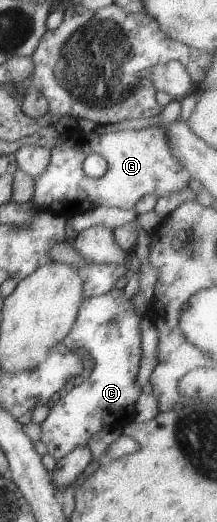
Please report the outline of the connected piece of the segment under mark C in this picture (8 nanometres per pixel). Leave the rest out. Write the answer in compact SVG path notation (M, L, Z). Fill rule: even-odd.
M115 287L106 295L83 299L76 321L63 342L73 352L82 347L88 350L94 366L88 379L74 386L69 393L62 392L49 404L49 413L41 423L42 443L46 443L48 453L56 460L76 447L86 446L90 437L102 429L116 431L135 421L136 400L142 391L136 381L142 359L142 319L123 289Z

